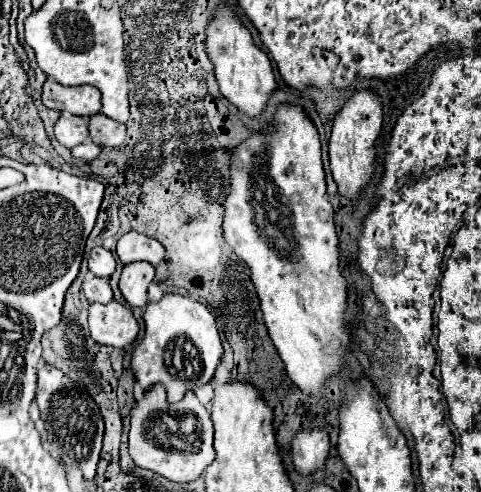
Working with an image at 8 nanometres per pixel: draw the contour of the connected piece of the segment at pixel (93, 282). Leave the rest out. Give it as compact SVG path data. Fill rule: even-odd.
M87 274L83 280L83 292L87 296L89 302L99 302L99 304L107 304L113 300L113 292L109 286L109 280L101 280L93 274Z

